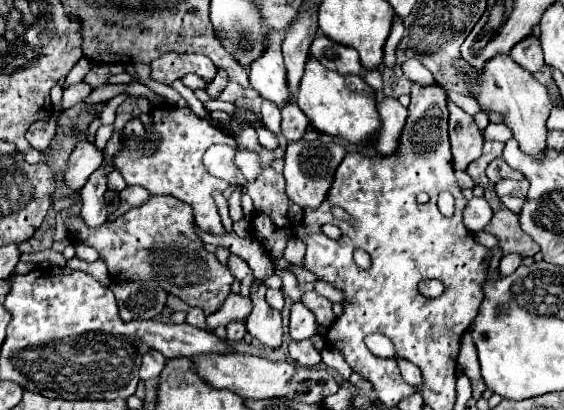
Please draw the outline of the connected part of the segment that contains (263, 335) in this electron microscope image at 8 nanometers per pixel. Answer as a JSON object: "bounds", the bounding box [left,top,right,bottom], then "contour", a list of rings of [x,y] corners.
{"bounds":[246,280,282,348],"contour":[[[254,280],[250,298],[254,302],[254,310],[246,322],[248,332],[252,338],[258,338],[268,348],[280,348],[282,346],[282,316],[278,310],[270,308],[264,300],[266,286],[260,280]]]}

